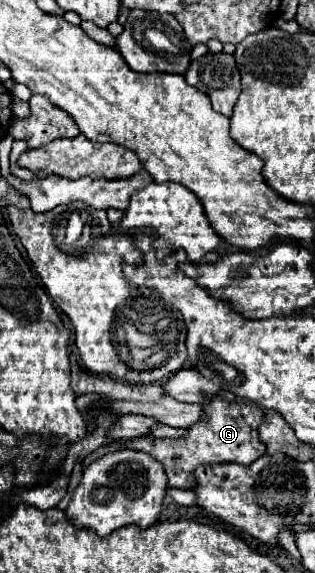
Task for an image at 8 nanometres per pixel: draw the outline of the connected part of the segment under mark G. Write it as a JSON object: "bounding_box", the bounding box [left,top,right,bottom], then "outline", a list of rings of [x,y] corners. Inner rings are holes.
{"bounding_box":[83,396,267,490],"outline":[[[215,396],[215,400],[203,404],[203,418],[189,428],[189,434],[181,440],[175,438],[151,438],[151,436],[141,436],[127,440],[123,444],[113,444],[109,448],[99,448],[91,456],[85,458],[83,468],[101,458],[107,452],[119,450],[119,448],[135,448],[151,454],[157,458],[167,472],[169,478],[169,488],[181,488],[181,490],[193,490],[197,482],[193,480],[193,472],[198,465],[215,464],[215,462],[237,462],[237,464],[247,465],[255,462],[261,454],[267,452],[265,444],[259,438],[259,426],[265,420],[263,410],[257,404],[237,404],[237,402],[225,402],[223,398]]]}

